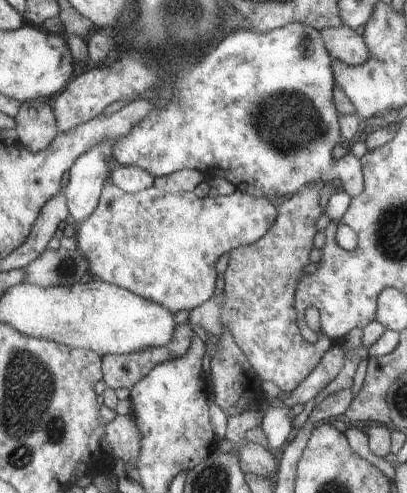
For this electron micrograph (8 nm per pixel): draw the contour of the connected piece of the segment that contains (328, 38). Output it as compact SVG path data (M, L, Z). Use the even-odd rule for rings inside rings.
M330 27L322 29L320 37L328 49L334 63L346 63L350 67L360 67L368 61L370 49L362 35L356 35L350 27Z

